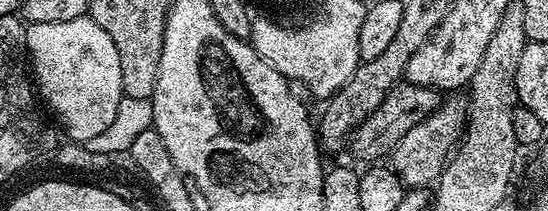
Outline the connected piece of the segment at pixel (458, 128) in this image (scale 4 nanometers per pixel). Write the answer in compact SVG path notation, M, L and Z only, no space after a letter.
M448 97L392 150L390 167L408 189L428 189L439 180L440 174L456 150L468 121L468 103L460 97Z

